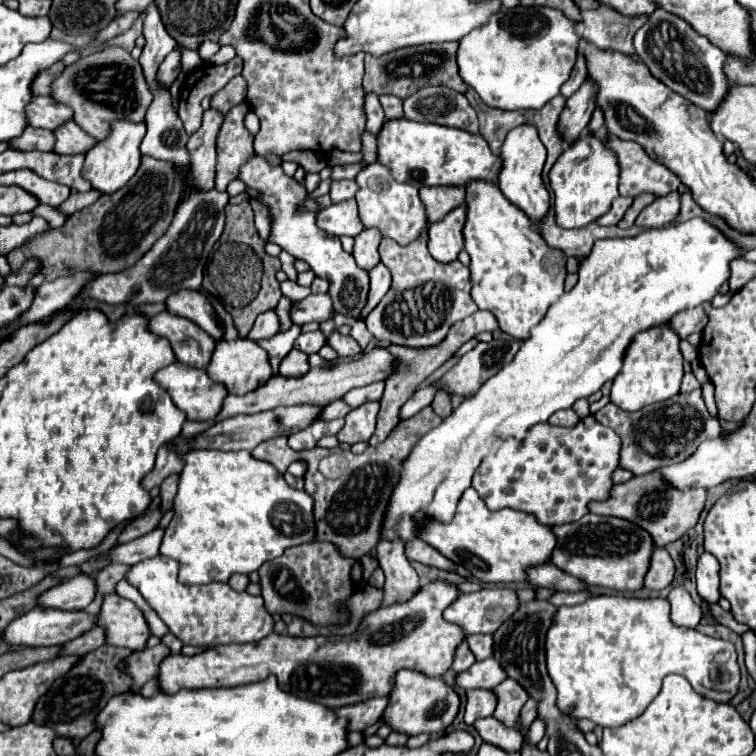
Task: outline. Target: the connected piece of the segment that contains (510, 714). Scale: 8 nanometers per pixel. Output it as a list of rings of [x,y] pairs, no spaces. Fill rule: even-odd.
[[[506,679],[504,683],[500,683],[500,687],[496,687],[496,697],[500,699],[500,705],[496,707],[494,717],[506,727],[518,727],[520,733],[528,733],[526,727],[520,727],[520,711],[528,701],[524,687],[514,679]]]

